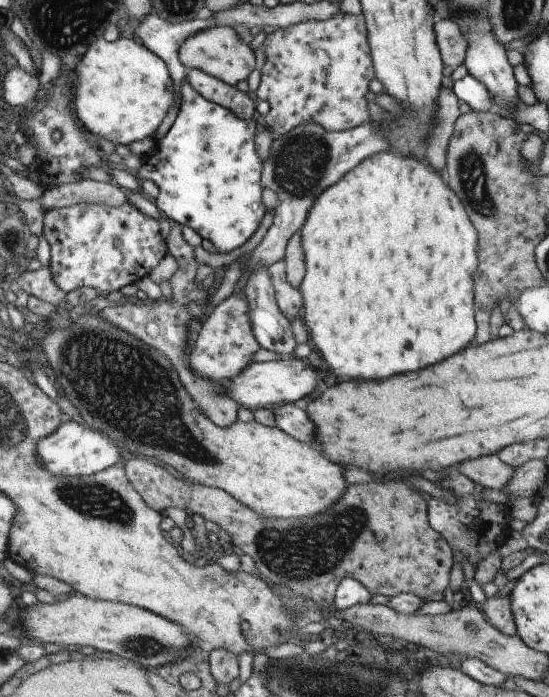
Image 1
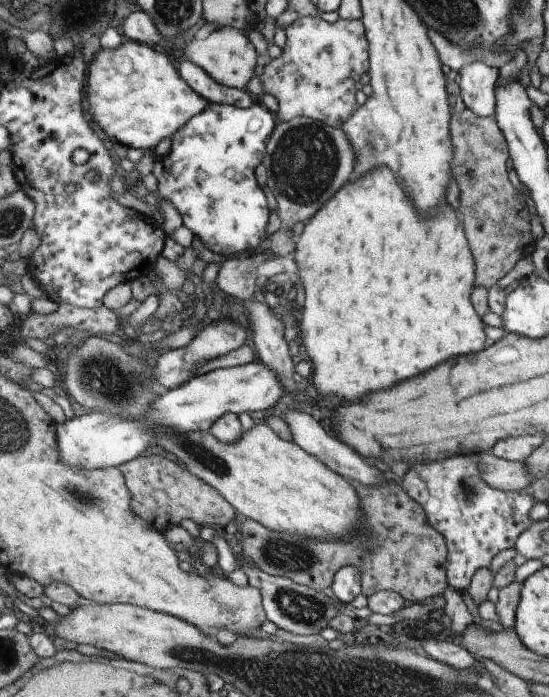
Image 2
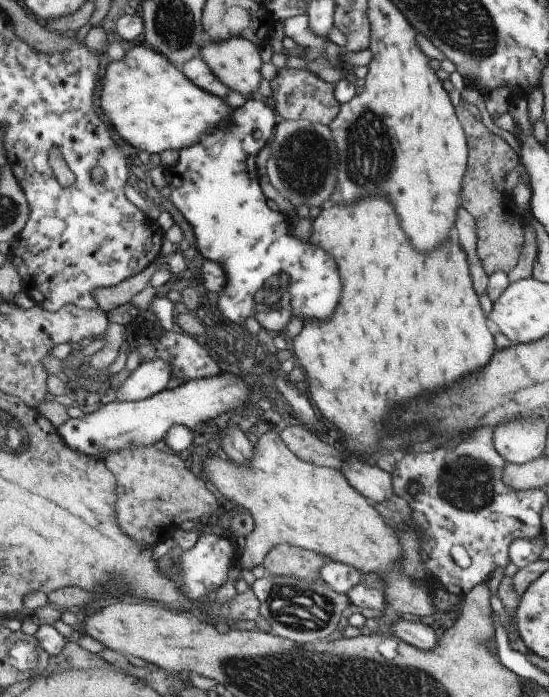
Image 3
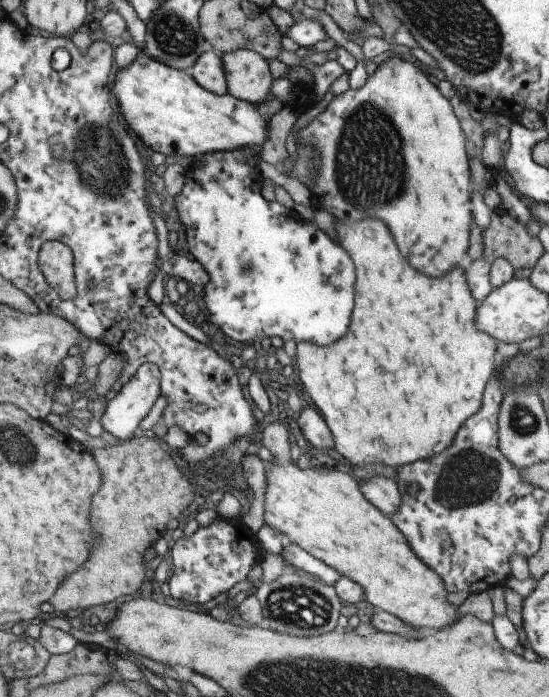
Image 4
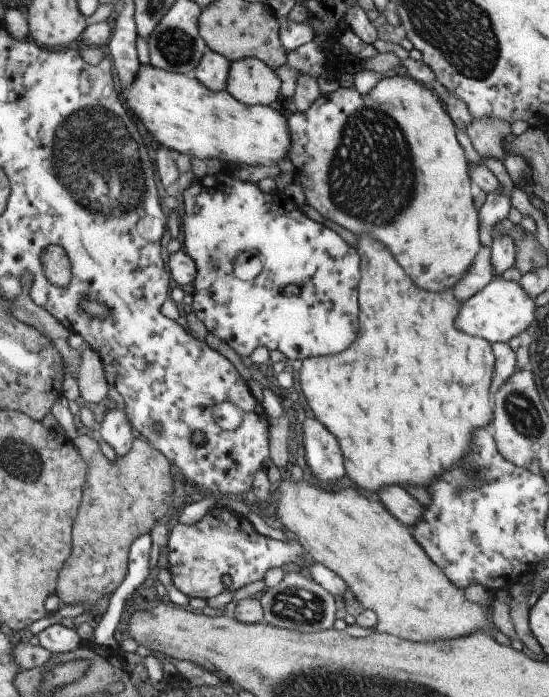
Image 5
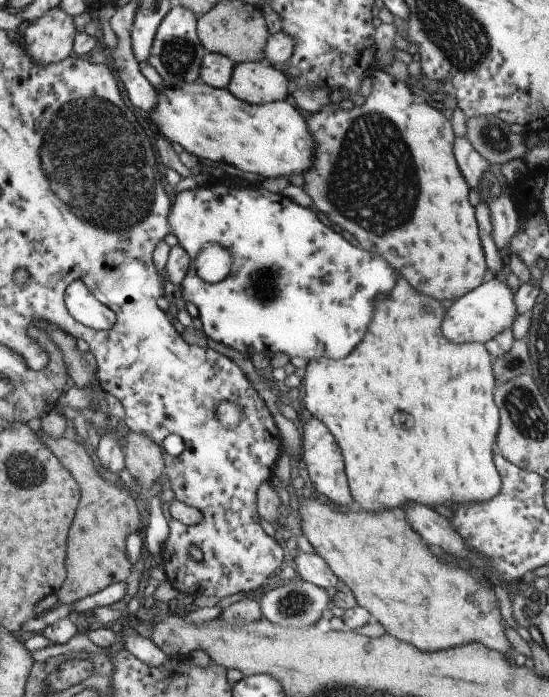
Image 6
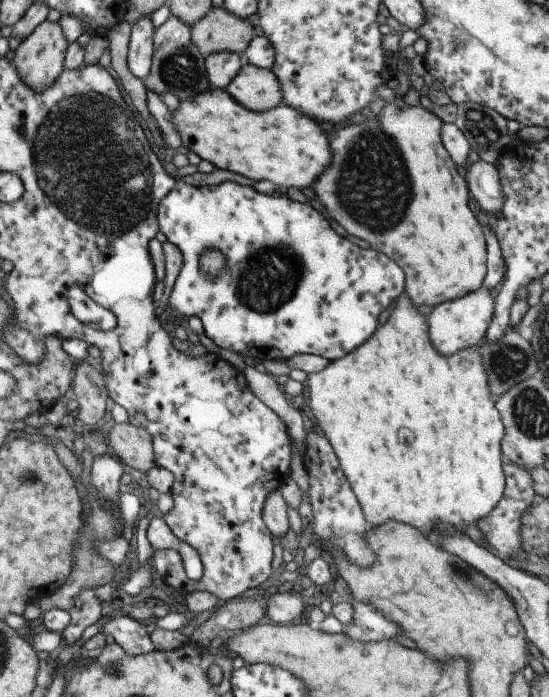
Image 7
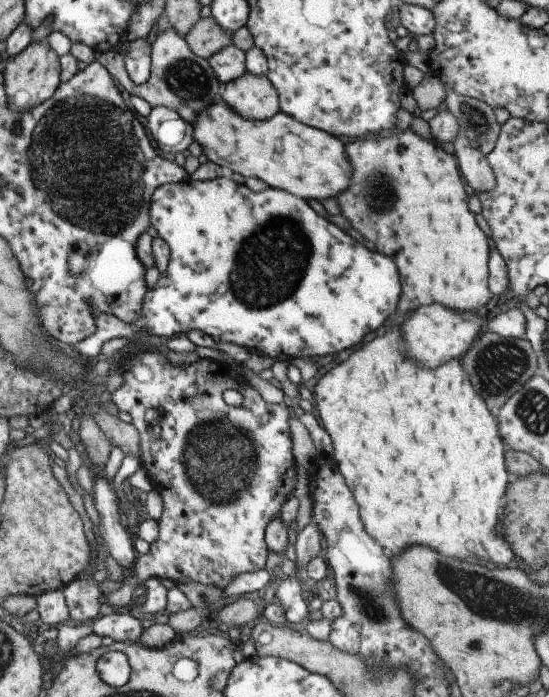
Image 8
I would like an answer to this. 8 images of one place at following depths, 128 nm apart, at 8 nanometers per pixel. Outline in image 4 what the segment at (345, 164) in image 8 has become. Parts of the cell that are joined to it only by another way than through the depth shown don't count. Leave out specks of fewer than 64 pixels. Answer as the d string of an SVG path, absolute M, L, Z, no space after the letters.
M140 51L128 68L120 68L116 72L112 95L119 105L120 114L138 138L154 152L162 152L165 156L178 154L178 156L198 157L212 152L226 152L252 146L261 151L262 144L268 138L268 122L264 116L260 116L255 104L230 94L218 96L208 92L189 72L172 68L148 56L145 51Z

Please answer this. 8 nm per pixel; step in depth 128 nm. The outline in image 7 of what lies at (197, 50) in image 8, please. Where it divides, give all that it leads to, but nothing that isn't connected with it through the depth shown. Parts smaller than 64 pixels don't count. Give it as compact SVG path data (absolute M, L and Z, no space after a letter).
M212 6L191 26L194 46L206 59L212 53L231 52L244 56L254 35L256 25L249 18L238 18L224 6Z

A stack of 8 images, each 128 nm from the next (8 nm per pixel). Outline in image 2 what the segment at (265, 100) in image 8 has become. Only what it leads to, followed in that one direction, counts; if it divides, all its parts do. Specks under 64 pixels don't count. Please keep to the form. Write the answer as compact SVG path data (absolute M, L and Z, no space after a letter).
M232 27L218 28L212 31L207 38L194 38L188 41L178 57L191 60L200 66L218 84L237 89L246 89L246 84L255 76L254 70L256 70L256 62L258 62L258 54L252 42L242 31Z

